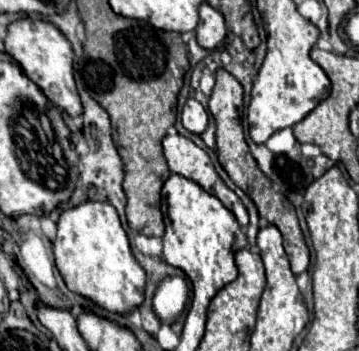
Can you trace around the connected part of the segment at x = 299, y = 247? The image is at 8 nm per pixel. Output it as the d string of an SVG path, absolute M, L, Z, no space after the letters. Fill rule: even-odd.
M219 68L217 70L217 82L215 82L213 94L209 98L209 112L213 114L215 126L217 126L215 140L217 140L219 164L225 168L225 172L229 174L229 178L233 180L233 184L239 186L245 194L251 196L251 200L255 202L255 206L259 210L259 216L265 218L269 224L273 224L273 226L279 228L279 232L283 234L283 246L285 246L285 252L289 256L291 272L295 276L299 276L301 272L305 272L309 268L309 250L307 250L307 244L303 240L295 208L285 200L285 196L273 192L269 180L257 168L257 162L249 154L249 148L247 148L247 142L245 142L245 136L243 136L243 126L239 122L239 110L237 110L237 106L241 106L241 104L243 104L243 88L241 88L241 84L229 72L225 72L223 68Z

